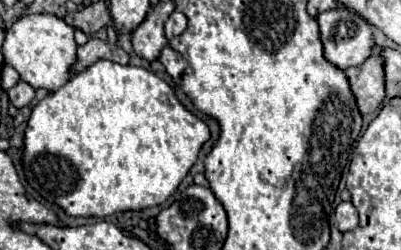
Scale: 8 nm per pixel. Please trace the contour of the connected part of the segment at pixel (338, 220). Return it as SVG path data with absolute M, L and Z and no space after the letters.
M340 202L331 214L330 225L335 226L340 232L354 230L358 226L358 210L352 206L352 202Z

